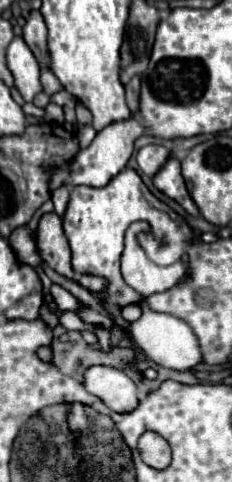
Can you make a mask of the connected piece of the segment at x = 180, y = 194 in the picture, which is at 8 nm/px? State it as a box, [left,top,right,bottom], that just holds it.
[153,157,199,217]

